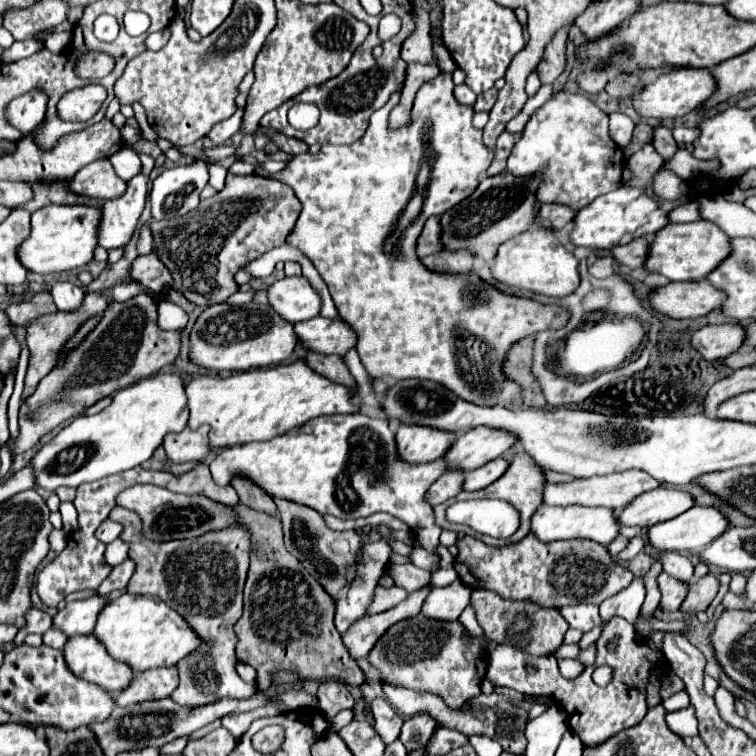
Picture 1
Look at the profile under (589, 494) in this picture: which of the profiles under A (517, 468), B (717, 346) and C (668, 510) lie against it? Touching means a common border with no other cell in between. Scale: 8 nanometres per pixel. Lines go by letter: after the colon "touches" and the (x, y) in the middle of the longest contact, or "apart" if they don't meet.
A: touches (542, 492)
B: apart
C: touches (638, 496)

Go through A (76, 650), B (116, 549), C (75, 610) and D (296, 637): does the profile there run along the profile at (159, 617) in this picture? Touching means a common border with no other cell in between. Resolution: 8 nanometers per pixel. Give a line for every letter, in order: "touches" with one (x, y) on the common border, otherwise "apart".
A: touches (110, 654)
B: apart
C: touches (98, 614)
D: apart

